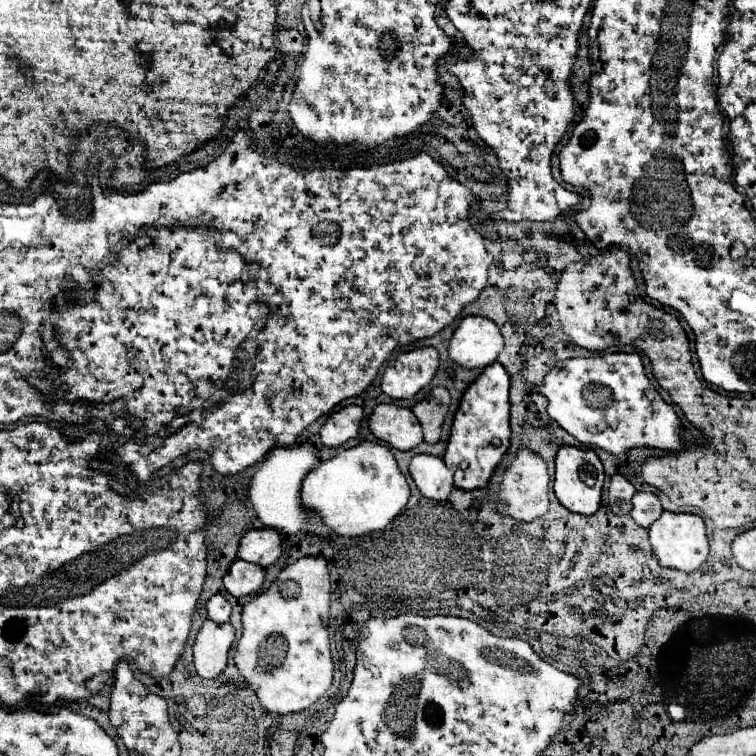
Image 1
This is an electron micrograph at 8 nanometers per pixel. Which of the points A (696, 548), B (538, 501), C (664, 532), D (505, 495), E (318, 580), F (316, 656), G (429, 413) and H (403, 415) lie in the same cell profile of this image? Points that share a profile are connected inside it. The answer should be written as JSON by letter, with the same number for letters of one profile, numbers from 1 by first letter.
{"A":1,"B":2,"C":1,"D":2,"E":3,"F":3,"G":4,"H":5}

